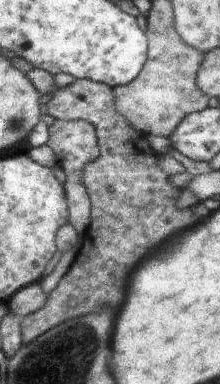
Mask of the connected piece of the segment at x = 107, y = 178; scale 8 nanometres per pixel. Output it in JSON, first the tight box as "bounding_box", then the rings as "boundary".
{"bounding_box":[20,68,199,344],"boundary":[[[35,68],[28,74],[34,87],[44,95],[50,92],[51,100],[47,103],[48,113],[55,119],[74,121],[78,118],[89,121],[97,129],[98,144],[101,146],[100,158],[91,161],[84,171],[84,183],[90,196],[91,218],[81,239],[79,248],[69,270],[62,276],[56,288],[48,294],[46,303],[35,312],[20,318],[22,342],[29,344],[50,328],[71,320],[75,316],[97,310],[103,304],[121,306],[125,302],[125,292],[129,292],[135,270],[141,268],[155,252],[163,250],[175,236],[181,236],[193,227],[199,216],[191,207],[178,208],[179,188],[167,182],[167,174],[157,168],[159,154],[149,143],[149,134],[141,134],[116,108],[116,96],[110,85],[89,79],[77,79],[67,88],[56,88],[54,76],[47,71]]]}

